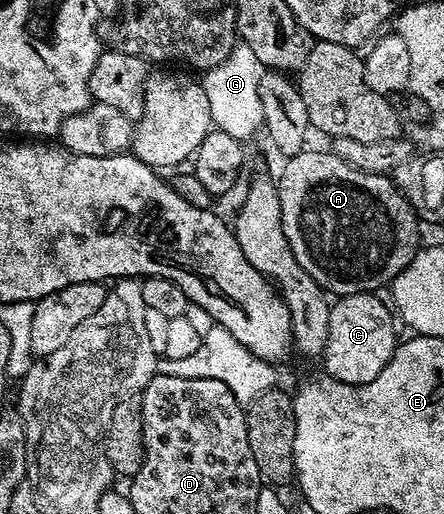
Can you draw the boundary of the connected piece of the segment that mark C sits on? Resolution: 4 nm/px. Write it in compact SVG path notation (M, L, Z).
M372 292L346 294L331 303L330 336L326 336L326 348L322 355L323 373L327 377L342 384L365 386L378 376L378 372L382 372L382 368L386 368L398 345L397 323L389 303L376 297L380 296Z

